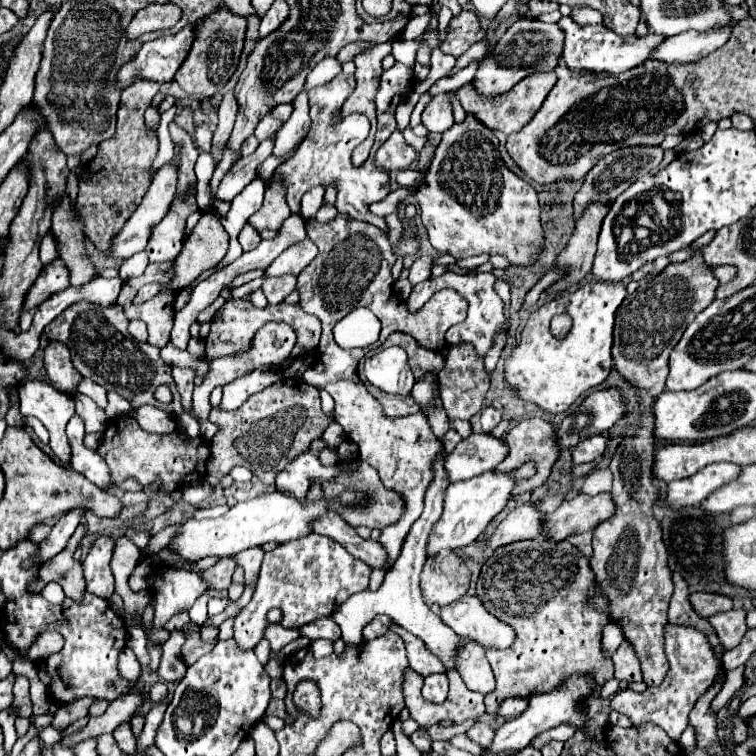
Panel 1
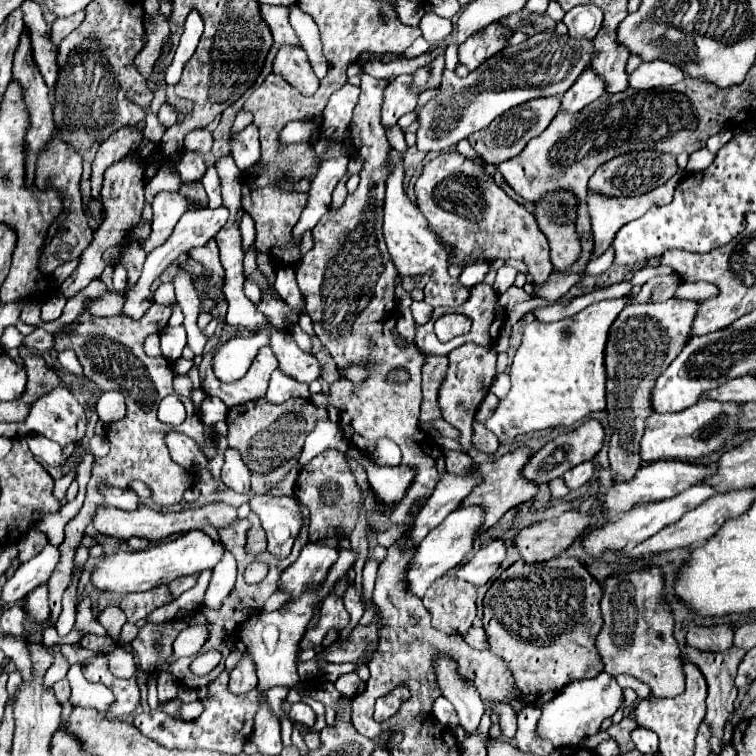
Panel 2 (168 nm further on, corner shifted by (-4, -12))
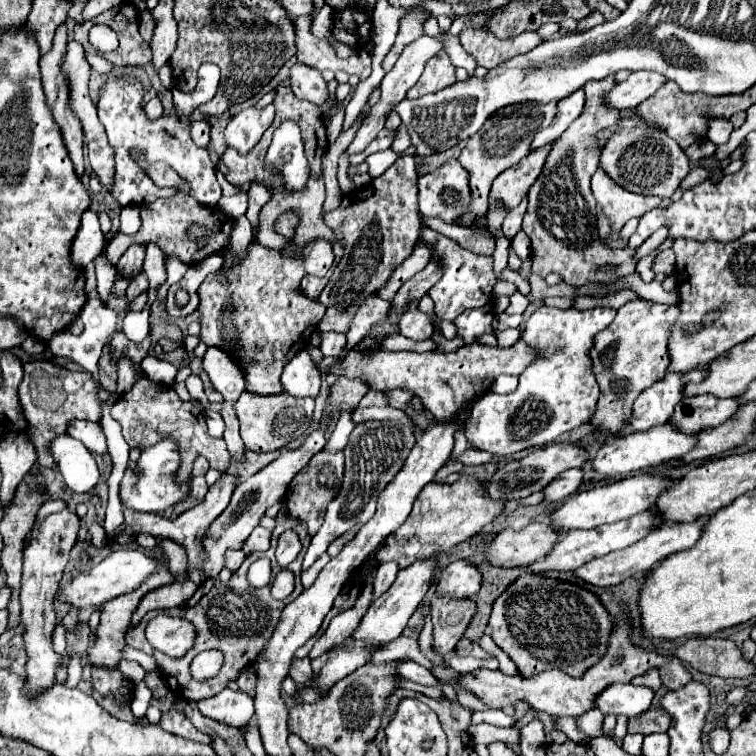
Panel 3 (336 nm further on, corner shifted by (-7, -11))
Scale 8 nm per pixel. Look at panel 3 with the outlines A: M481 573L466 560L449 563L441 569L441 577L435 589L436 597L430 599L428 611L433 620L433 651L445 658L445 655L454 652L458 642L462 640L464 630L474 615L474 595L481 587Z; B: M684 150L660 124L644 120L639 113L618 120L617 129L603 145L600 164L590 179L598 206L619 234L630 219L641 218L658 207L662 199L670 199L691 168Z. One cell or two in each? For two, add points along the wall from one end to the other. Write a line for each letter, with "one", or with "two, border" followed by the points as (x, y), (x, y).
A: two, border (436, 597), (455, 598), (473, 598)
B: two, border (599, 164), (614, 182), (626, 190), (653, 195), (661, 200)

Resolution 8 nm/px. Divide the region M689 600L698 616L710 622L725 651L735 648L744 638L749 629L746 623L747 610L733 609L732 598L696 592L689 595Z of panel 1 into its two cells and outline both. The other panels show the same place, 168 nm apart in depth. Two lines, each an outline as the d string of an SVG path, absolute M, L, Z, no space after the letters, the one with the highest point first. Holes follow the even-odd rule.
M696 592L689 595L689 600L692 609L703 619L710 619L710 616L733 609L732 598L724 595Z
M732 609L728 612L721 612L710 616L707 622L710 622L711 627L717 633L717 636L724 647L725 651L735 648L744 638L749 627L746 623L747 610Z

